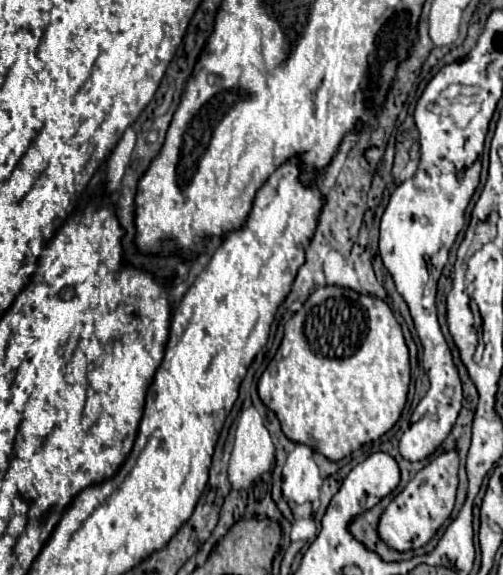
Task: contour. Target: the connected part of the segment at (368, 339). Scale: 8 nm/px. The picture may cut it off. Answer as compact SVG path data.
M323 286L317 288L303 308L293 314L285 326L283 342L259 378L259 398L271 408L291 442L307 444L329 460L341 460L363 444L381 438L399 420L407 402L411 382L409 348L403 330L391 308L369 294L359 294L351 288Z

